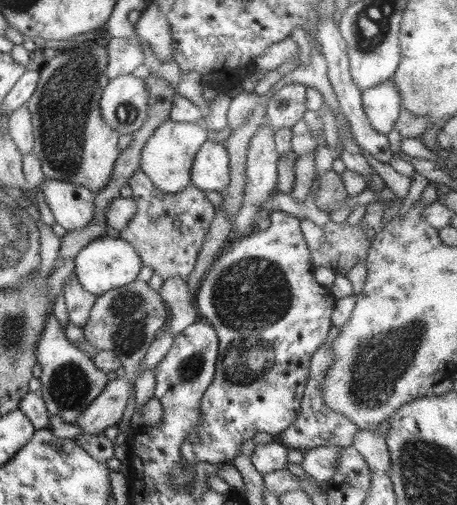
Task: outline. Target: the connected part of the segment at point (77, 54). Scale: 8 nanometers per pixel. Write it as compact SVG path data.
M95 40L79 42L64 50L57 50L55 57L45 62L39 69L40 77L37 88L35 89L31 99L29 99L29 102L26 104L29 111L31 111L32 116L34 136L33 153L35 153L41 161L43 174L50 179L63 180L87 187L93 194L107 186L107 183L109 183L109 179L111 179L111 175L113 174L112 168L114 167L115 161L122 152L122 150L117 146L117 144L119 144L119 132L109 127L109 125L103 121L103 115L101 115L101 111L99 111L99 102L102 97L102 92L105 86L107 86L107 83L110 81L107 79L107 75L105 75L105 68L107 68L107 45L98 44Z

